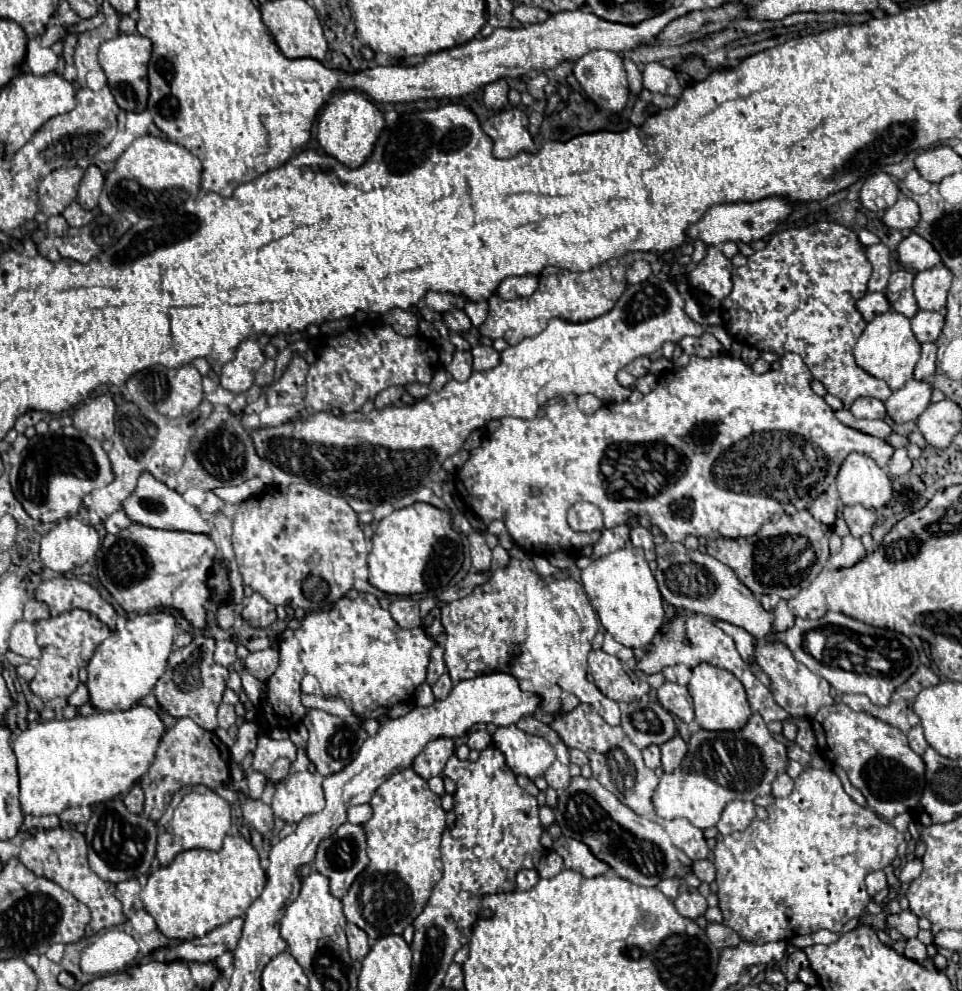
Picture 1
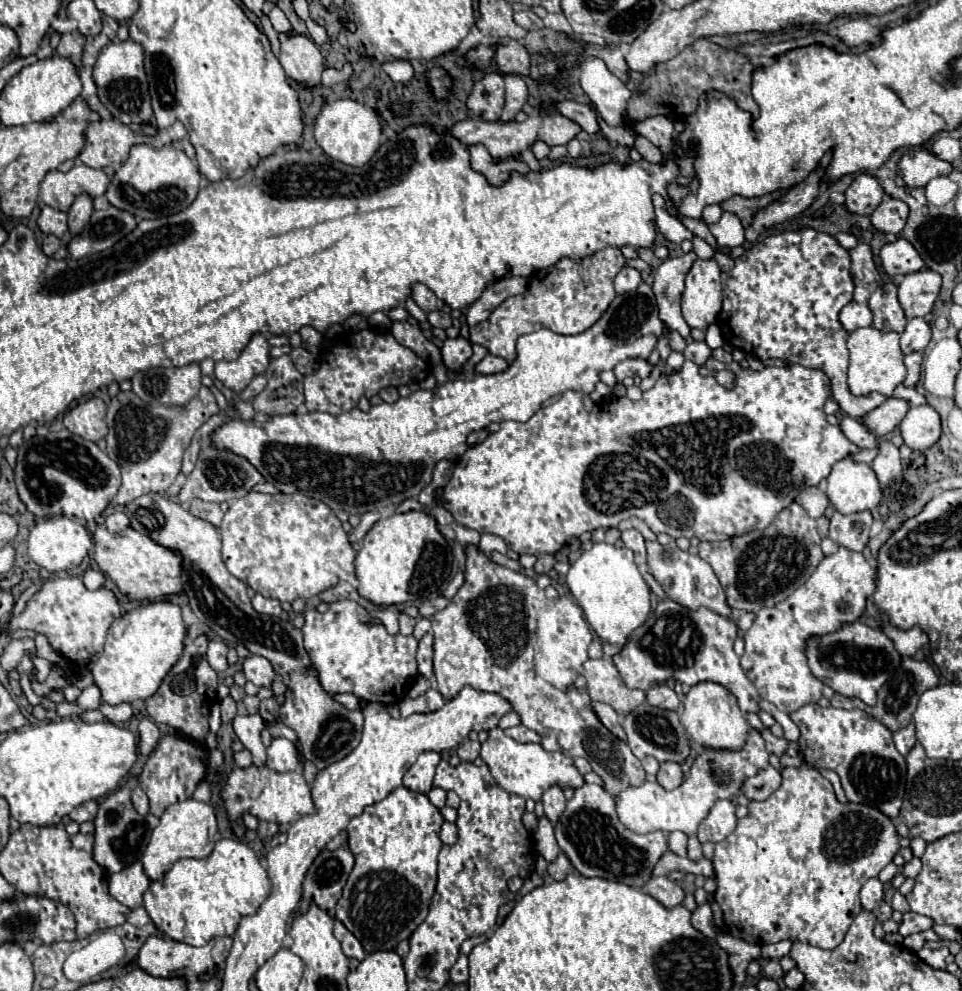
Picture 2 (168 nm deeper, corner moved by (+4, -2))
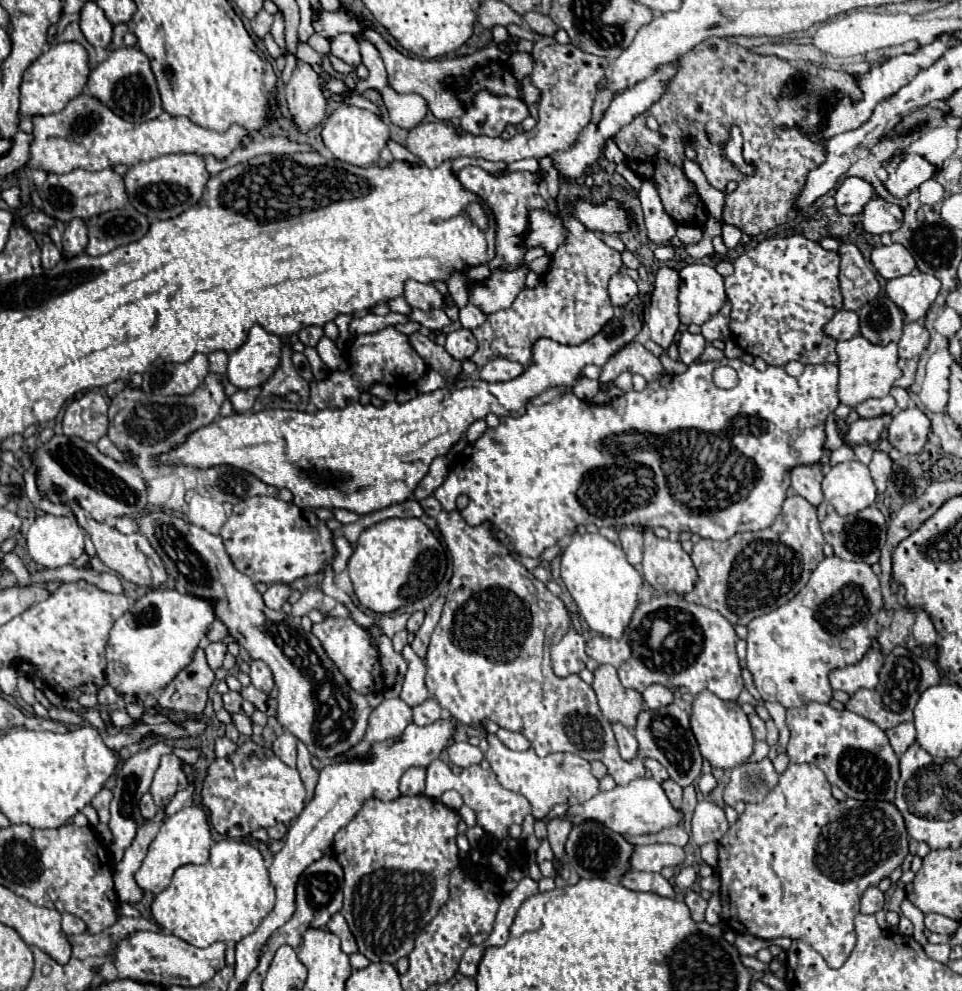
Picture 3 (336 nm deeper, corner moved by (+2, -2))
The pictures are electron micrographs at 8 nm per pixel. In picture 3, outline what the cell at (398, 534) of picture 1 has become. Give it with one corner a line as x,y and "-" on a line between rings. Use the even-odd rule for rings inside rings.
389,518
361,532
347,570
361,606
385,614
429,596
445,576
447,554
419,518

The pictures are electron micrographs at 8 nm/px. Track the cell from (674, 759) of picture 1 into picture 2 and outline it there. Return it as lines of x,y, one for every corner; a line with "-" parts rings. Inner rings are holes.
665,762
665,764
661,764
659,774
657,774
657,782
659,782
665,790
675,790
675,788
679,788
679,784
683,782
681,766
679,766
677,762

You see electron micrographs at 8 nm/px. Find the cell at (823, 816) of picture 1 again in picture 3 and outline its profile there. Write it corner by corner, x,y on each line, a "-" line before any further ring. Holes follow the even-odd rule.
789,764
779,784
759,804
747,804
745,812
719,840
721,918
737,934
751,934
763,940
791,938
813,946
831,968
839,968
855,944
853,918
859,914
859,900
865,888
879,884
909,852
905,822
895,804
861,802
847,798
839,802
831,794
825,774
813,764

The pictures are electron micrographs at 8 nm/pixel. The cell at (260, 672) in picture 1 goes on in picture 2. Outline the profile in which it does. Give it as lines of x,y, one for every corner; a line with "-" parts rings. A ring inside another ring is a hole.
249,656
243,662
243,674
255,686
265,686
265,688
271,688
271,682
275,678
271,662
261,658
261,656

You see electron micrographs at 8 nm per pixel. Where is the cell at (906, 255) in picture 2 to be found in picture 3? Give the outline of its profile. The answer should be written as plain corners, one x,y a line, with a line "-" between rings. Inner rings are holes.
891,244
891,246
879,246
871,252
871,262
879,276
885,280
911,274
917,264
913,260
913,254
903,244

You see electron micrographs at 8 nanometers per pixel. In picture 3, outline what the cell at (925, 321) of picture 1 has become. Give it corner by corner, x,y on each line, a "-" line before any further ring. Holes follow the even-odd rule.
905,324
903,336
899,340
899,358
919,358
929,344
929,332
923,324

